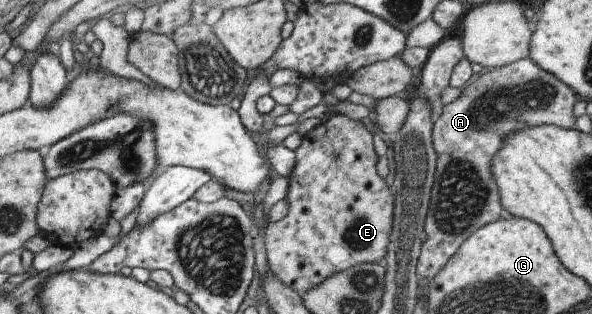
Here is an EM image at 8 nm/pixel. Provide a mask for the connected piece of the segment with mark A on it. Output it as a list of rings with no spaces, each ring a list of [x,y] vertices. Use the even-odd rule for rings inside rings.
[[[527,57],[482,71],[475,81],[462,87],[459,97],[442,107],[430,133],[436,167],[423,221],[425,241],[415,263],[417,280],[430,282],[466,237],[505,215],[491,175],[491,159],[501,149],[503,135],[535,125],[574,129],[572,105],[576,98],[569,86]]]

